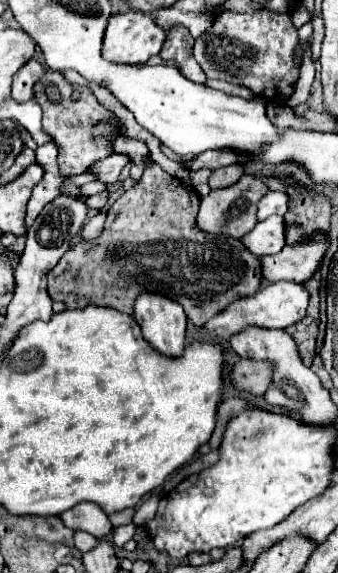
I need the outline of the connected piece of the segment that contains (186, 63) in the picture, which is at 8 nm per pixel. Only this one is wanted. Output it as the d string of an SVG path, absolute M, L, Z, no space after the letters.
M172 26L166 32L166 42L160 50L160 58L176 62L186 78L204 84L206 76L192 56L192 46L194 46L194 38L190 30L186 30L186 26Z

